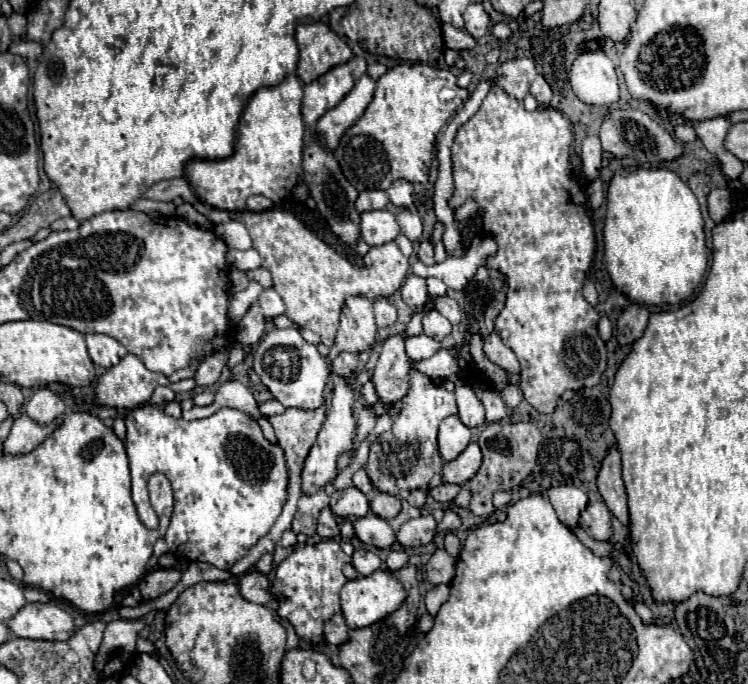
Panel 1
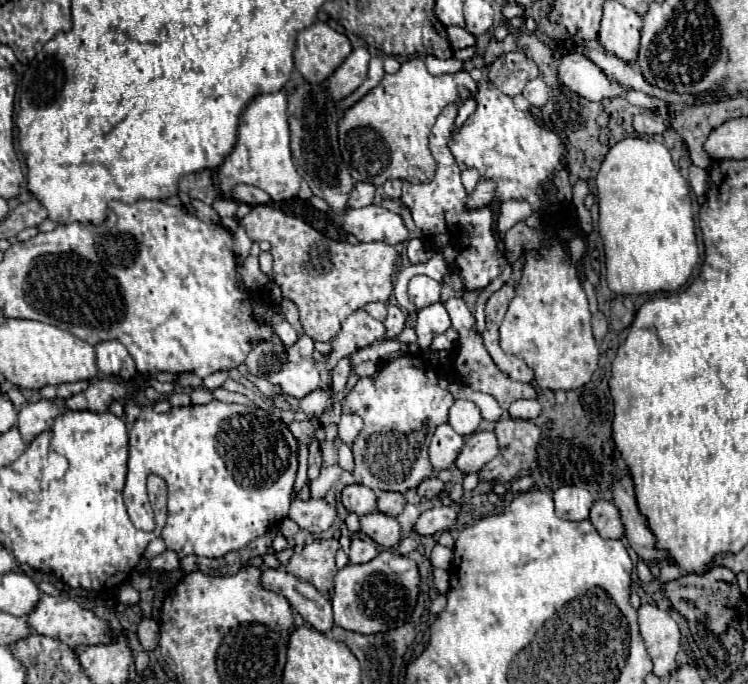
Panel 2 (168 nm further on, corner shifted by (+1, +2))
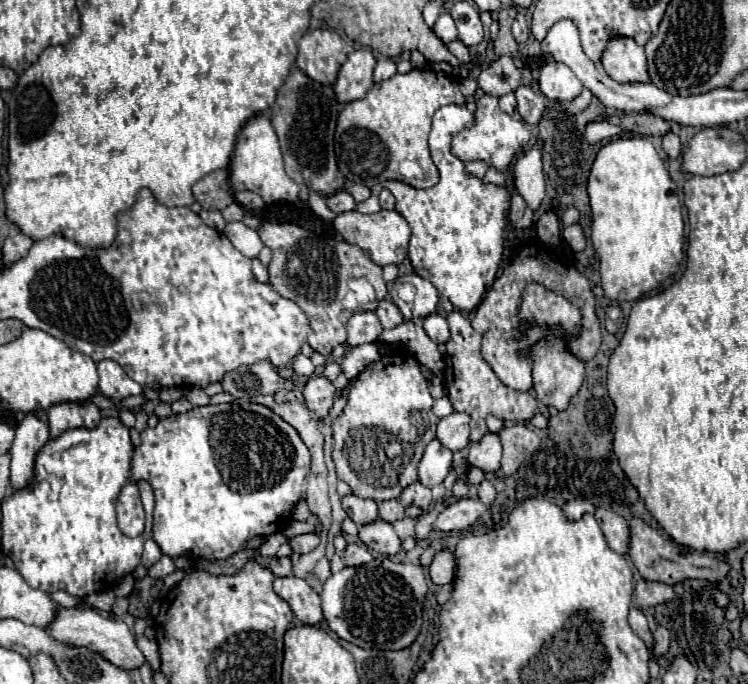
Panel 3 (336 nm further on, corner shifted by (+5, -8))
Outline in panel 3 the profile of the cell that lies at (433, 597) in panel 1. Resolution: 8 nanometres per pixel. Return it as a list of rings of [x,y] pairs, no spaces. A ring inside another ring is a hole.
[[[447,550],[437,552],[437,556],[431,562],[429,570],[431,570],[429,574],[431,574],[433,584],[437,584],[437,586],[451,584],[453,582],[453,574],[455,574],[455,556],[451,552],[447,552]]]

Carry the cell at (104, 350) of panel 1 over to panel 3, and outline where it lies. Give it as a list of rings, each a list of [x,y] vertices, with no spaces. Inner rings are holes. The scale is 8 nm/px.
[[[115,360],[97,362],[97,372],[99,372],[99,390],[103,392],[103,396],[111,400],[123,400],[127,396],[143,392],[143,386],[131,380]]]

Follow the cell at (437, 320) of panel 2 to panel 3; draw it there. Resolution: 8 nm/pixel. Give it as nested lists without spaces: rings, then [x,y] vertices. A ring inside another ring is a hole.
[[[429,314],[425,320],[423,320],[423,330],[427,332],[427,336],[433,340],[433,342],[447,342],[449,340],[449,328],[447,328],[447,320],[439,314]]]

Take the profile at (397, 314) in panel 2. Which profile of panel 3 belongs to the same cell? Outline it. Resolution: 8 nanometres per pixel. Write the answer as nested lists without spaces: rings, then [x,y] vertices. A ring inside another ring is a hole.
[[[381,300],[379,308],[375,310],[375,314],[379,316],[383,328],[395,328],[395,326],[399,326],[399,324],[405,322],[403,316],[401,316],[401,312],[399,312],[399,308],[391,300]]]

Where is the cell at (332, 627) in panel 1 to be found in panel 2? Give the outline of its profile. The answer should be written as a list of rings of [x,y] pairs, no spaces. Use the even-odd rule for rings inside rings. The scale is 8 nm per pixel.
[[[285,568],[283,570],[265,570],[263,576],[263,586],[283,594],[293,610],[297,610],[305,622],[309,622],[315,630],[319,632],[329,632],[333,628],[333,610],[331,610],[331,600],[325,598],[315,586],[309,582],[303,582],[289,574]]]

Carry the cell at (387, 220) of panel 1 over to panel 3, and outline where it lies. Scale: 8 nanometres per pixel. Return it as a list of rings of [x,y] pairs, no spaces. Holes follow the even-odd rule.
[[[357,210],[343,212],[333,220],[333,226],[343,236],[345,242],[363,248],[371,256],[371,260],[375,260],[375,264],[379,264],[379,266],[401,264],[403,258],[407,256],[411,228],[409,228],[407,220],[401,214],[397,214],[395,210],[381,210],[377,214],[359,214]]]

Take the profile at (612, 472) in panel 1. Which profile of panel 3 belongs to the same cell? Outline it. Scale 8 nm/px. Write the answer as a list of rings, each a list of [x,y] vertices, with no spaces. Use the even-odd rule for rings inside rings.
[[[639,518],[629,520],[629,532],[631,532],[631,544],[629,544],[629,556],[639,570],[639,574],[645,580],[657,580],[665,584],[677,584],[687,578],[691,580],[707,580],[707,582],[721,582],[723,578],[729,576],[729,564],[723,560],[713,558],[707,552],[693,552],[687,550],[685,554],[681,552],[679,546],[675,546],[665,534],[661,534],[657,528],[651,528]]]

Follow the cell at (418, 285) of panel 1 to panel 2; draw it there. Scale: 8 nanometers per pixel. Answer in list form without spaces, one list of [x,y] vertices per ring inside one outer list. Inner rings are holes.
[[[413,276],[409,280],[409,300],[417,306],[417,310],[439,302],[441,284],[431,280],[429,276]]]

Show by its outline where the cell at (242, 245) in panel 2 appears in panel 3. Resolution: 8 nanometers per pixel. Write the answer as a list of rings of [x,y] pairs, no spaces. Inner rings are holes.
[[[233,202],[233,204],[229,204],[221,214],[223,214],[223,218],[225,218],[227,222],[233,222],[233,220],[241,220],[243,214],[245,214],[245,210],[243,210],[237,202]]]

